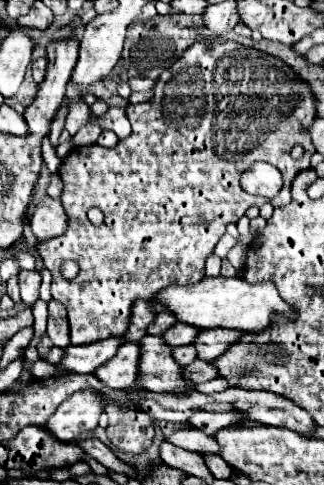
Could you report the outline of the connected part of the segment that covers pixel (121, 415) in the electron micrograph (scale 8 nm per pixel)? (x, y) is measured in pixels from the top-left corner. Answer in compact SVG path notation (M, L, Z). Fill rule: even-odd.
M106 406L108 414L108 440L126 454L144 452L154 440L154 426L148 414L142 410L114 410L114 406Z

